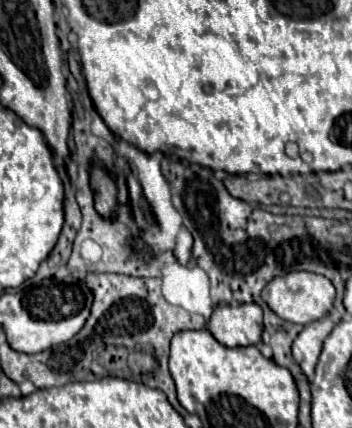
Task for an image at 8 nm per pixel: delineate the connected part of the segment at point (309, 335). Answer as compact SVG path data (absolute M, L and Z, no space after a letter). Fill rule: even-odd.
M332 320L310 322L304 326L304 330L296 336L292 344L292 356L302 368L302 372L308 376L308 380L312 380L318 356L322 352L322 342L332 332L332 328L334 328Z

